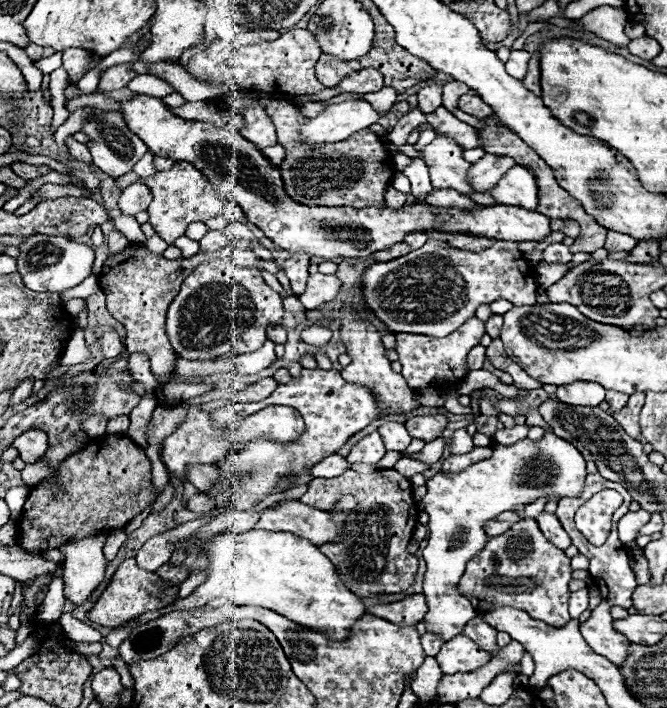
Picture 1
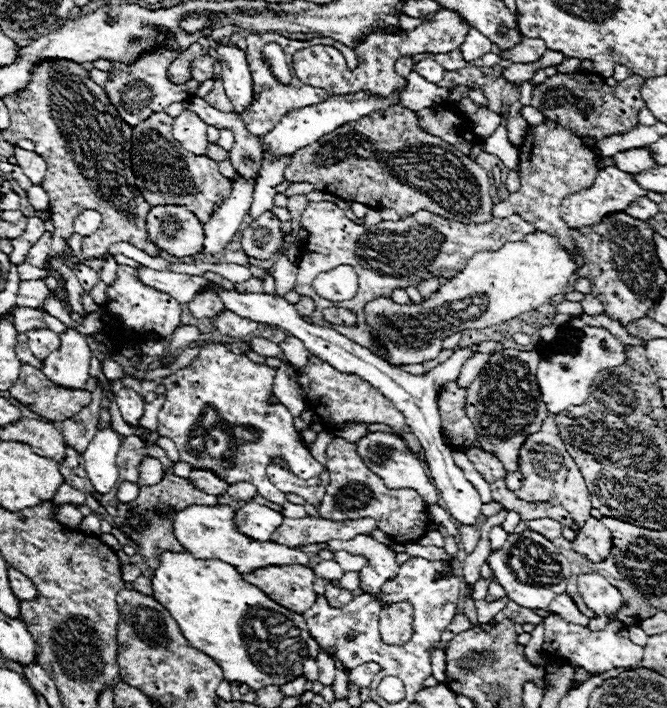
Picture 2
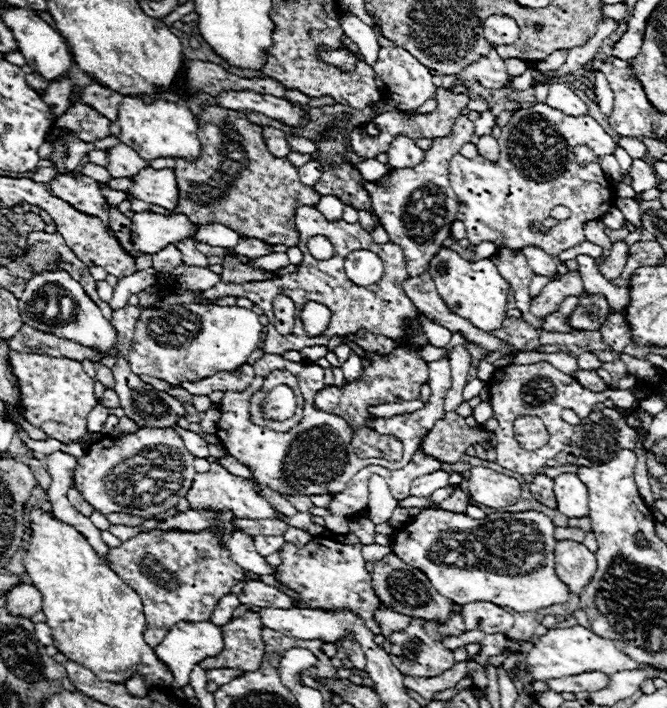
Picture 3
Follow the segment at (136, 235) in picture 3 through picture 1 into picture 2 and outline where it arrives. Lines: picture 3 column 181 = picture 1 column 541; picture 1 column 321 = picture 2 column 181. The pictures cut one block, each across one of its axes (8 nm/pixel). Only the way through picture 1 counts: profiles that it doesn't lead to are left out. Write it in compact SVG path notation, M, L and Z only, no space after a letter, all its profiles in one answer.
M152 206L146 216L146 228L150 240L172 256L194 256L202 250L202 224L184 206Z

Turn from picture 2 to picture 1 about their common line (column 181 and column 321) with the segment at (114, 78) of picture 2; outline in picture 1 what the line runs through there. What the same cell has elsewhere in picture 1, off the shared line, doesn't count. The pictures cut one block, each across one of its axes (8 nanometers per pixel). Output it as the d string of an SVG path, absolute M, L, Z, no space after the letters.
M294 28L272 42L256 42L256 44L244 44L244 46L232 46L232 48L228 48L222 40L214 40L210 48L194 54L188 60L186 70L190 76L194 76L202 84L226 84L238 90L240 94L244 94L244 98L252 106L240 110L244 118L244 126L240 128L240 132L246 140L250 140L262 150L266 146L276 144L276 128L264 108L268 100L286 100L294 106L304 106L308 102L326 102L342 92L368 94L384 86L382 74L374 68L366 68L362 72L350 74L338 86L326 88L314 76L314 66L320 54L322 50L312 32L306 28Z

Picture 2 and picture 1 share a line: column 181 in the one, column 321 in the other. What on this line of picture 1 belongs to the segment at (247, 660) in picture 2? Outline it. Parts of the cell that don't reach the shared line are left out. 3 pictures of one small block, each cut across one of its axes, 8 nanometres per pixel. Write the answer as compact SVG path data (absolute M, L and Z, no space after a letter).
M248 530L248 532L224 532L218 536L212 536L204 542L204 554L208 556L208 576L206 582L202 582L186 600L178 600L172 604L172 610L184 610L184 608L198 608L204 606L208 600L216 596L230 598L238 606L262 606L270 608L302 626L322 630L330 636L330 640L346 640L350 636L352 624L364 614L364 604L356 594L352 594L342 580L336 574L334 564L322 552L310 544L308 540L300 540L294 534L288 532L266 532L266 530Z

